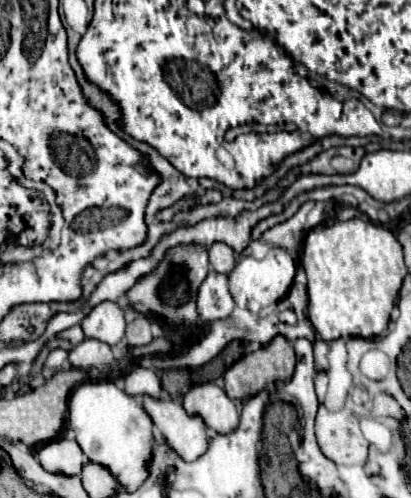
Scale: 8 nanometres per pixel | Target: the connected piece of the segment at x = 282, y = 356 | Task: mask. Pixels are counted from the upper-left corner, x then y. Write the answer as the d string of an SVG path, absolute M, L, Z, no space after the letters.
M277 336L271 344L259 348L257 352L243 356L239 362L235 362L225 372L225 376L223 376L225 378L225 392L233 400L249 400L271 382L277 382L277 380L289 382L293 376L293 370L295 370L295 362L297 362L297 358L295 358L293 346L283 336Z

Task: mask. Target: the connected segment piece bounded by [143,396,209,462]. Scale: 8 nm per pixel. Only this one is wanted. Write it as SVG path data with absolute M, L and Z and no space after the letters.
M143 396L143 408L169 448L173 448L185 462L193 462L205 454L209 434L199 416L187 416L183 406L175 400L155 400L151 396Z

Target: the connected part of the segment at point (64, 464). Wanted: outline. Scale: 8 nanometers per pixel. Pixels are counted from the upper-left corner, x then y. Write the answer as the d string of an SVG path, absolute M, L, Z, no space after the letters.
M57 438L49 444L43 444L37 450L37 458L47 472L57 472L63 476L81 474L83 464L87 464L87 456L81 452L75 440Z

